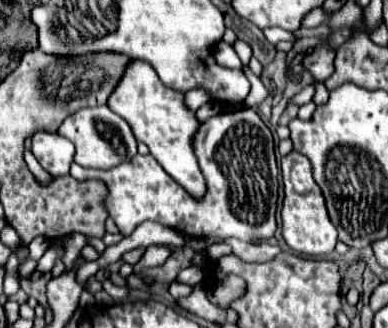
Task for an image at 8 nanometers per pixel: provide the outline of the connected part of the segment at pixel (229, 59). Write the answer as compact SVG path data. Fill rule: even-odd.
M220 41L214 50L214 57L216 56L216 62L226 68L236 67L237 69L244 68L238 55L234 52L231 45ZM217 49L217 50L216 50Z

